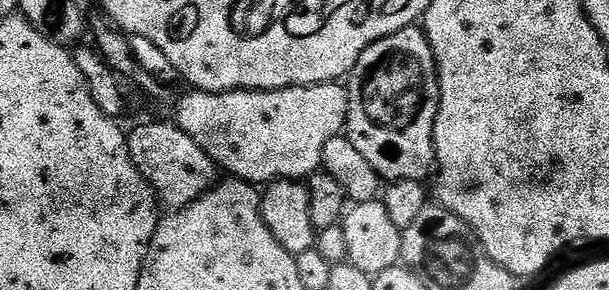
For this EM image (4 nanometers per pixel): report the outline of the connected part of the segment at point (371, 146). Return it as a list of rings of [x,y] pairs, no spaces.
[[[414,25],[404,27],[379,41],[375,41],[359,57],[347,76],[349,104],[344,134],[363,153],[382,180],[415,181],[420,183],[434,174],[437,154],[433,148],[433,126],[437,120],[437,106],[441,103],[441,86],[437,84],[437,62],[424,30]]]

